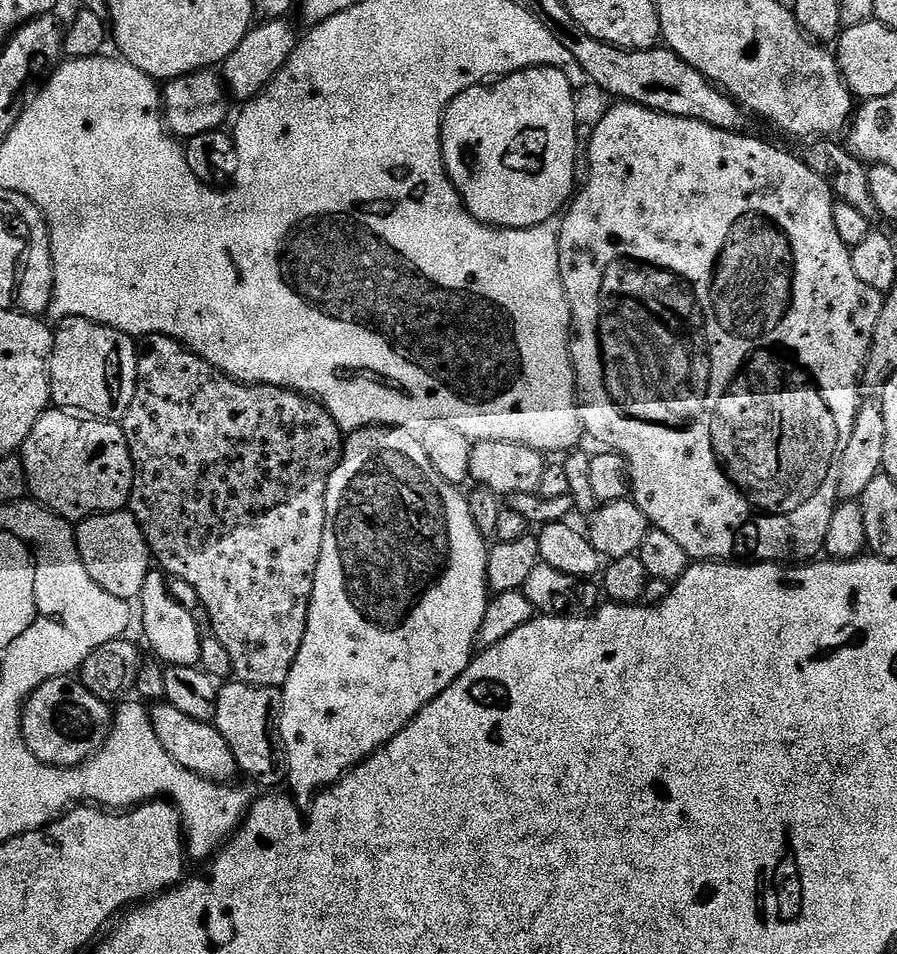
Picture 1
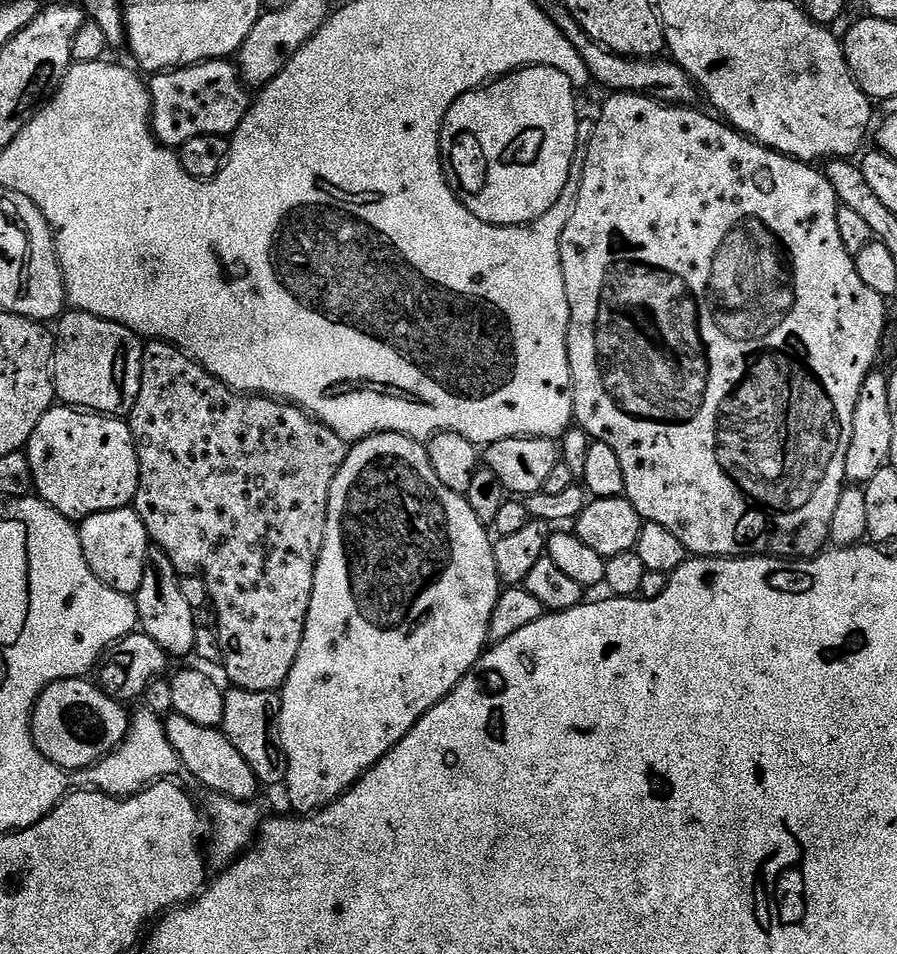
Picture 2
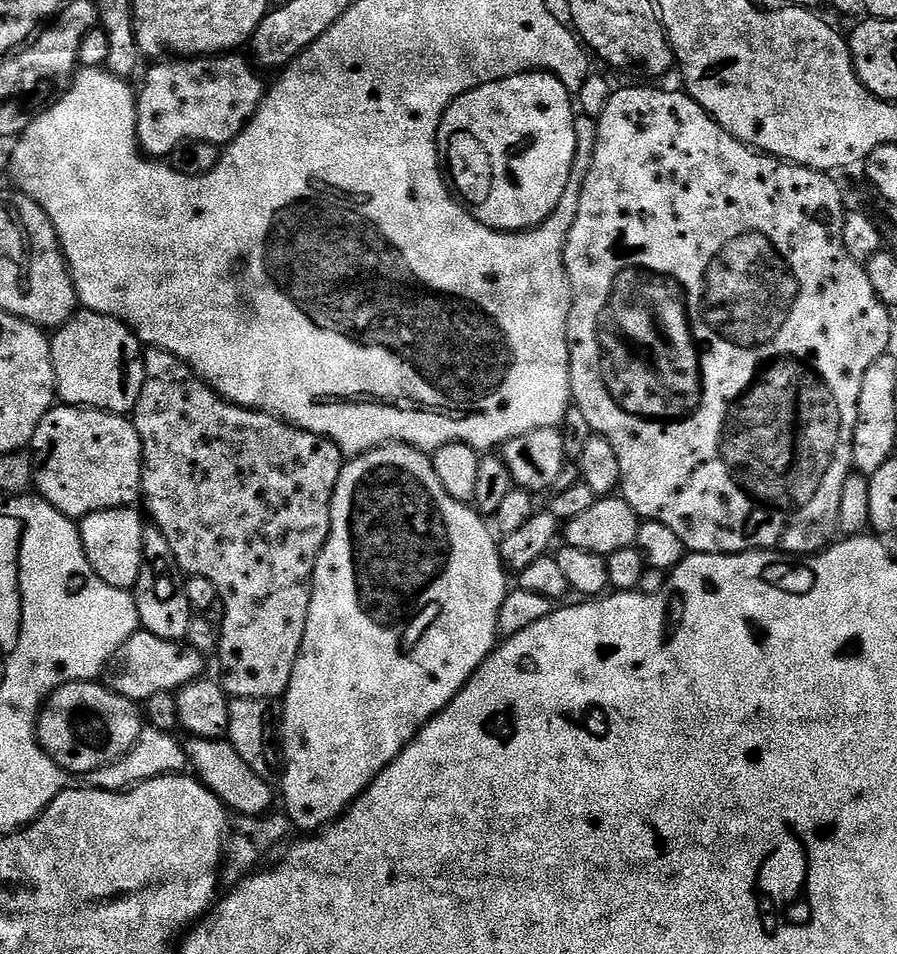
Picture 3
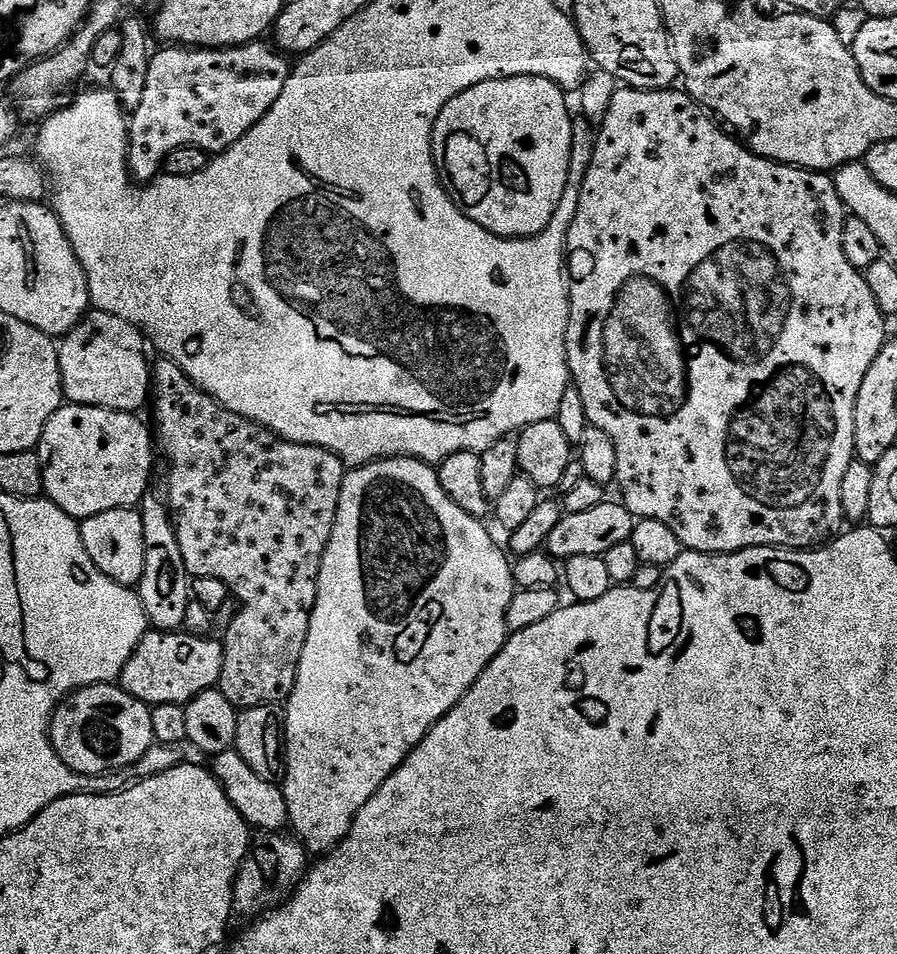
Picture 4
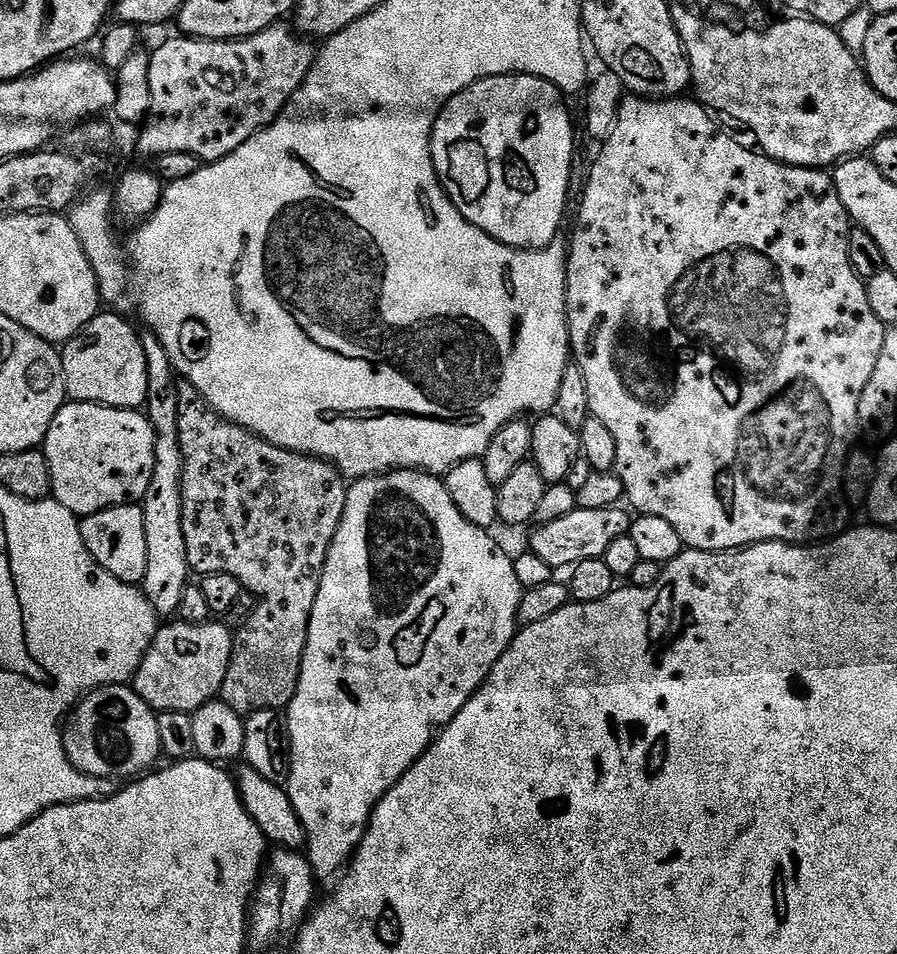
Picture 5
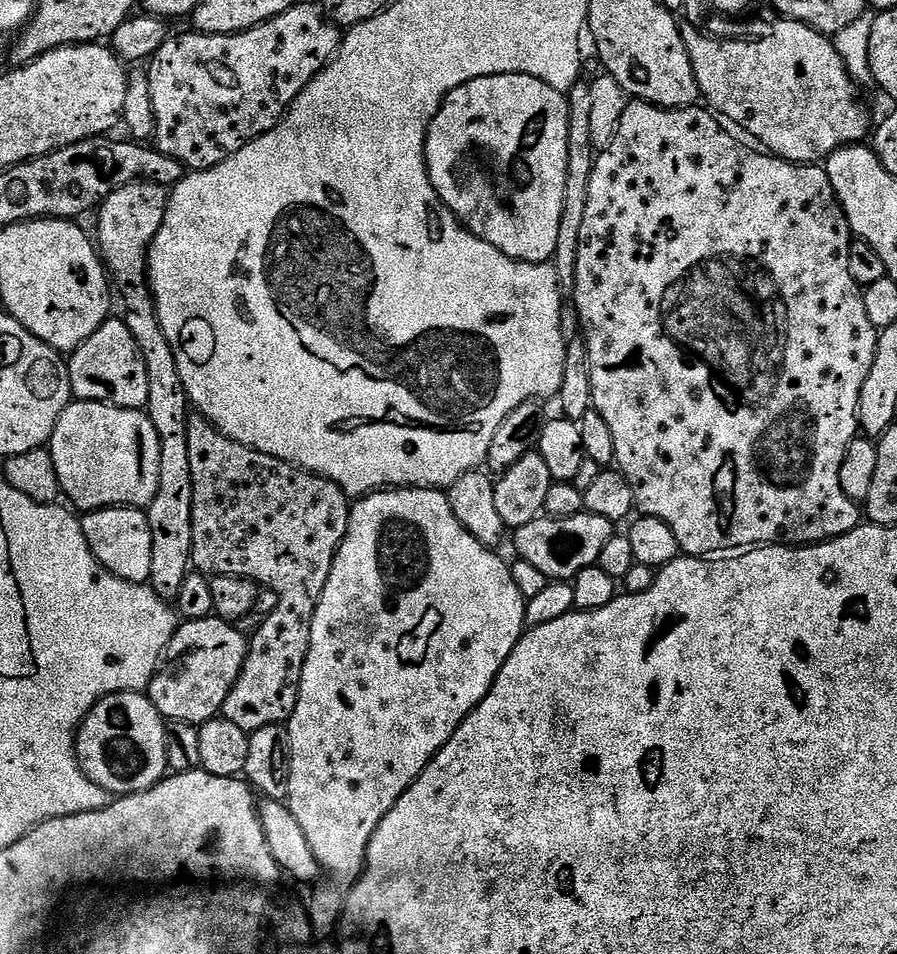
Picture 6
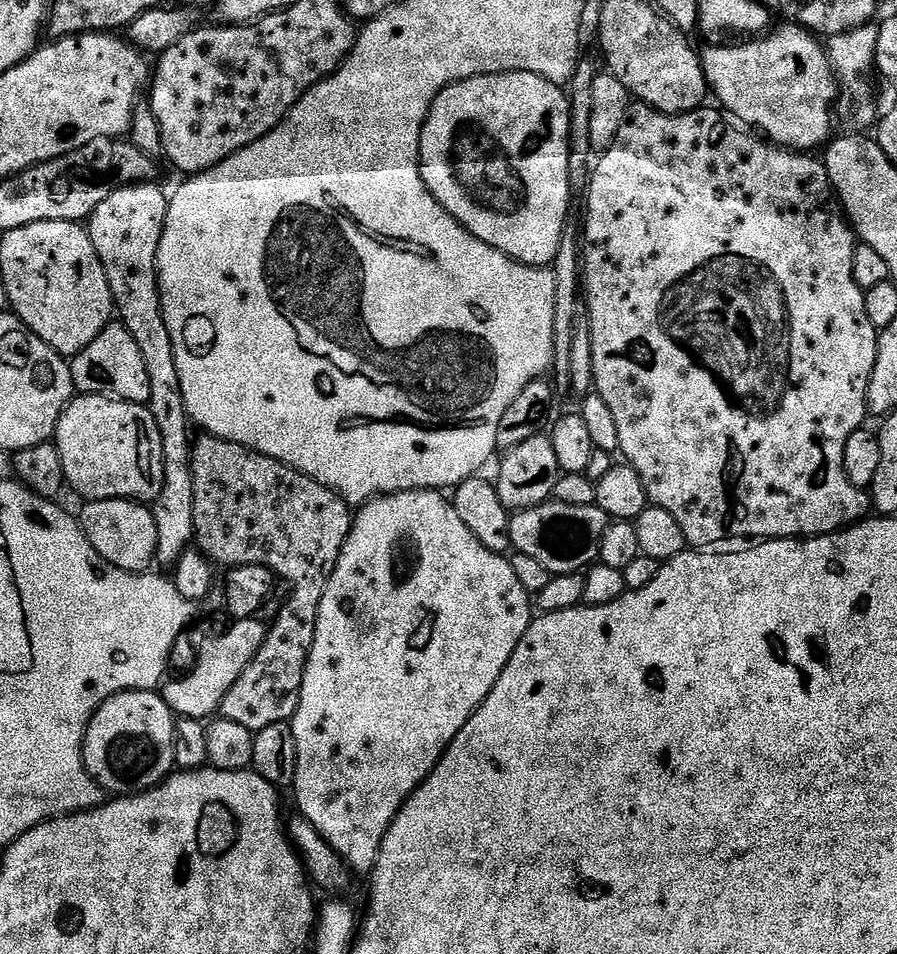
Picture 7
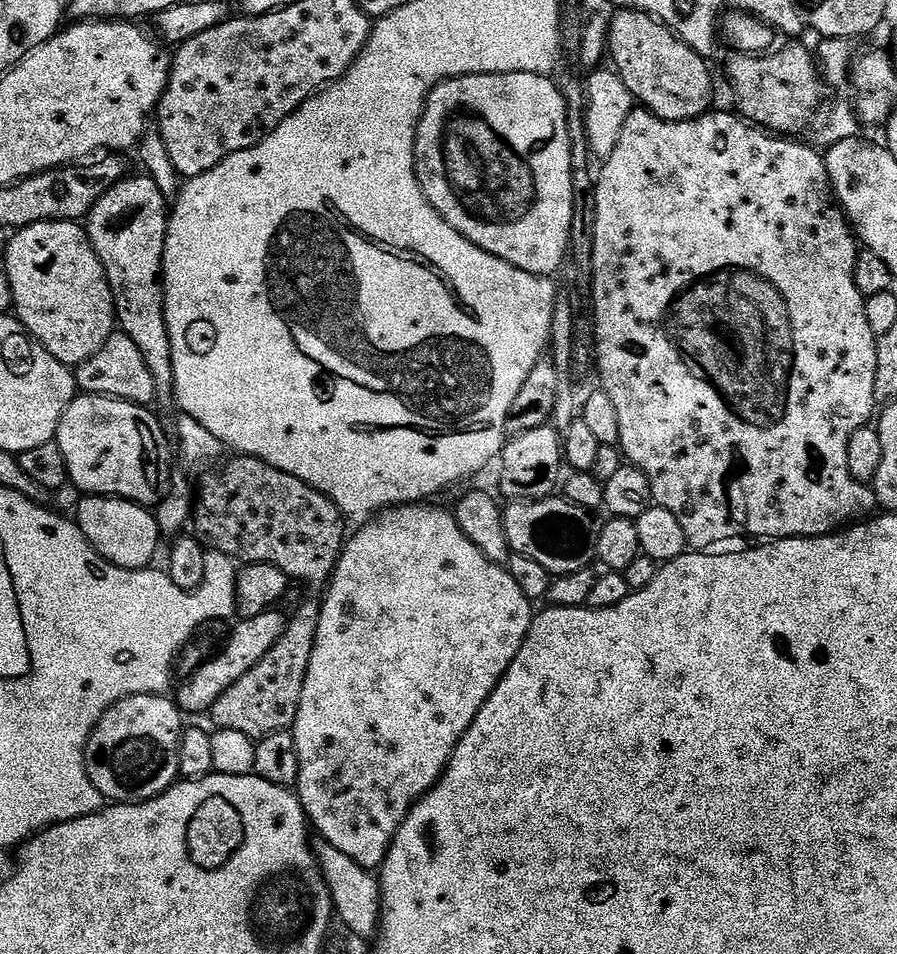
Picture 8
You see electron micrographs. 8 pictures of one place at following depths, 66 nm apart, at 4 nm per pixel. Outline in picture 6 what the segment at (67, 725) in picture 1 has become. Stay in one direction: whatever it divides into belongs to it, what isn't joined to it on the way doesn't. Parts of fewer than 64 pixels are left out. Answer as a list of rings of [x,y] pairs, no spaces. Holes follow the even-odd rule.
[[[140,690],[104,696],[86,714],[76,731],[76,757],[82,770],[110,794],[141,792],[164,779],[169,771],[166,754],[168,724]]]

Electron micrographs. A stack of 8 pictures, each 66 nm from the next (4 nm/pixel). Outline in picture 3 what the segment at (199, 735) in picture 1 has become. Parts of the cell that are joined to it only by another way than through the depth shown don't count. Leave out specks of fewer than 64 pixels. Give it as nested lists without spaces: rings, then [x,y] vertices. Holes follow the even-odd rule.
[[[189,739],[186,744],[186,760],[196,779],[201,780],[223,802],[224,807],[236,816],[262,816],[273,811],[273,785],[258,778],[258,774],[254,774],[254,770],[250,770],[246,762],[242,762],[238,750],[234,750],[234,746],[227,739]]]

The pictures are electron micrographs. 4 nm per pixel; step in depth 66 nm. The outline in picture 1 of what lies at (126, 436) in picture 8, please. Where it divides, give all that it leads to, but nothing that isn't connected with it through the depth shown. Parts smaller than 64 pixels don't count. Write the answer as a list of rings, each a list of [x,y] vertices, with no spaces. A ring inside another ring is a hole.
[[[68,410],[43,412],[38,422],[34,422],[34,430],[30,430],[26,438],[22,459],[31,499],[63,520],[79,522],[90,516],[119,512],[129,507],[136,471],[132,465],[132,455],[124,437],[123,427],[119,423],[85,418]]]

